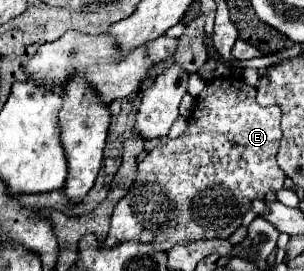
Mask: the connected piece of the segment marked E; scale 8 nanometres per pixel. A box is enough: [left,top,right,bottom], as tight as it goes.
[108,77,286,251]

